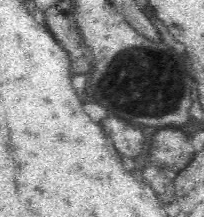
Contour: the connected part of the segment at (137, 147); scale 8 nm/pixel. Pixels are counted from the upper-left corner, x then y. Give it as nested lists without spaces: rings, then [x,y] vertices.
[[[106,116],[102,120],[102,126],[106,136],[114,140],[114,146],[122,156],[137,158],[141,154],[145,140],[141,127],[132,125],[126,120],[120,120],[116,116]]]

